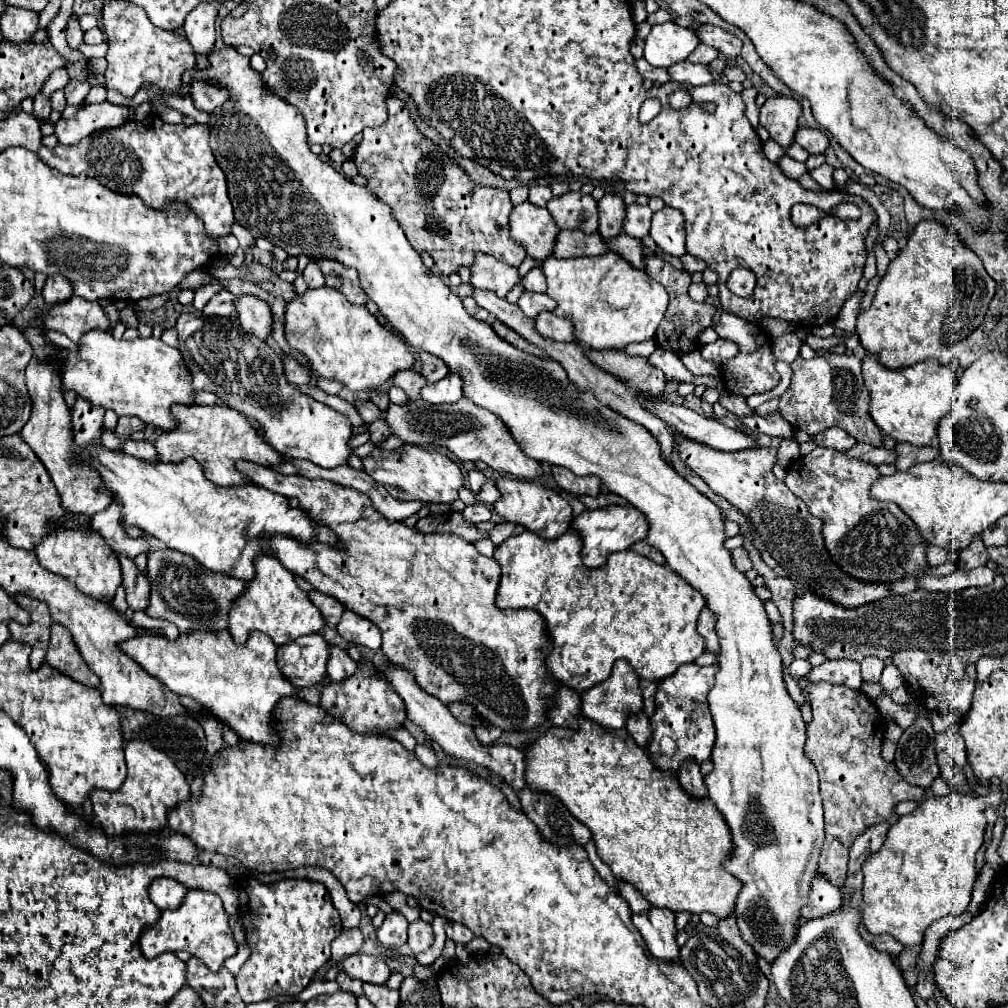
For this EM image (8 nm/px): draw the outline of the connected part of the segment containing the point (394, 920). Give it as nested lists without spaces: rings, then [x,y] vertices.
[[[399,912],[387,914],[385,922],[377,930],[379,944],[383,944],[385,948],[399,948],[401,944],[407,942],[407,926],[409,926],[409,922],[405,920],[403,914],[399,914]]]

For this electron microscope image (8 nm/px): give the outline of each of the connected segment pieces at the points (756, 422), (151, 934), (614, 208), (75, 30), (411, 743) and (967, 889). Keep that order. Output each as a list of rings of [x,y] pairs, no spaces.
[[[771,414],[771,416],[739,416],[739,422],[753,430],[753,432],[759,432],[759,434],[767,434],[767,436],[773,436],[773,438],[791,438],[793,436],[793,426],[779,414]]]
[[[187,890],[183,902],[175,910],[163,910],[159,920],[145,928],[141,934],[141,952],[145,958],[155,958],[163,952],[177,952],[187,950],[191,956],[199,958],[209,970],[217,972],[225,958],[237,952],[233,942],[233,934],[229,928],[229,918],[223,910],[223,902],[217,894],[205,890]]]
[[[605,194],[599,200],[599,234],[607,240],[621,234],[625,204],[617,194]]]
[[[71,16],[69,24],[67,24],[67,44],[69,44],[69,48],[75,48],[75,50],[83,44],[83,30],[79,28],[75,16]]]
[[[404,728],[387,732],[385,735],[399,741],[410,752],[414,752],[415,747],[417,746],[416,740]]]
[[[951,792],[949,796],[933,796],[919,804],[919,808],[907,816],[901,816],[887,832],[887,840],[879,852],[871,854],[863,864],[863,924],[871,934],[891,934],[903,946],[923,942],[927,926],[949,914],[963,914],[971,902],[971,890],[975,884],[975,854],[983,844],[985,816],[983,810],[989,804],[999,804],[1001,794],[991,792],[987,796],[967,796]]]

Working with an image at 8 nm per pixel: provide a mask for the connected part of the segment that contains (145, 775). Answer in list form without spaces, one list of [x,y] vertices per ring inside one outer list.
[[[137,740],[127,742],[125,762],[127,762],[127,778],[119,790],[115,792],[93,790],[89,794],[97,822],[103,826],[107,836],[123,834],[127,830],[155,832],[165,828],[167,810],[179,802],[185,802],[191,794],[185,776],[165,752],[153,748],[147,742],[137,742]]]

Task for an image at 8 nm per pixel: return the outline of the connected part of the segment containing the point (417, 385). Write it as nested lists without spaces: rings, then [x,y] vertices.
[[[401,370],[393,376],[393,384],[403,388],[411,400],[419,400],[419,390],[425,386],[425,380],[415,370]]]

